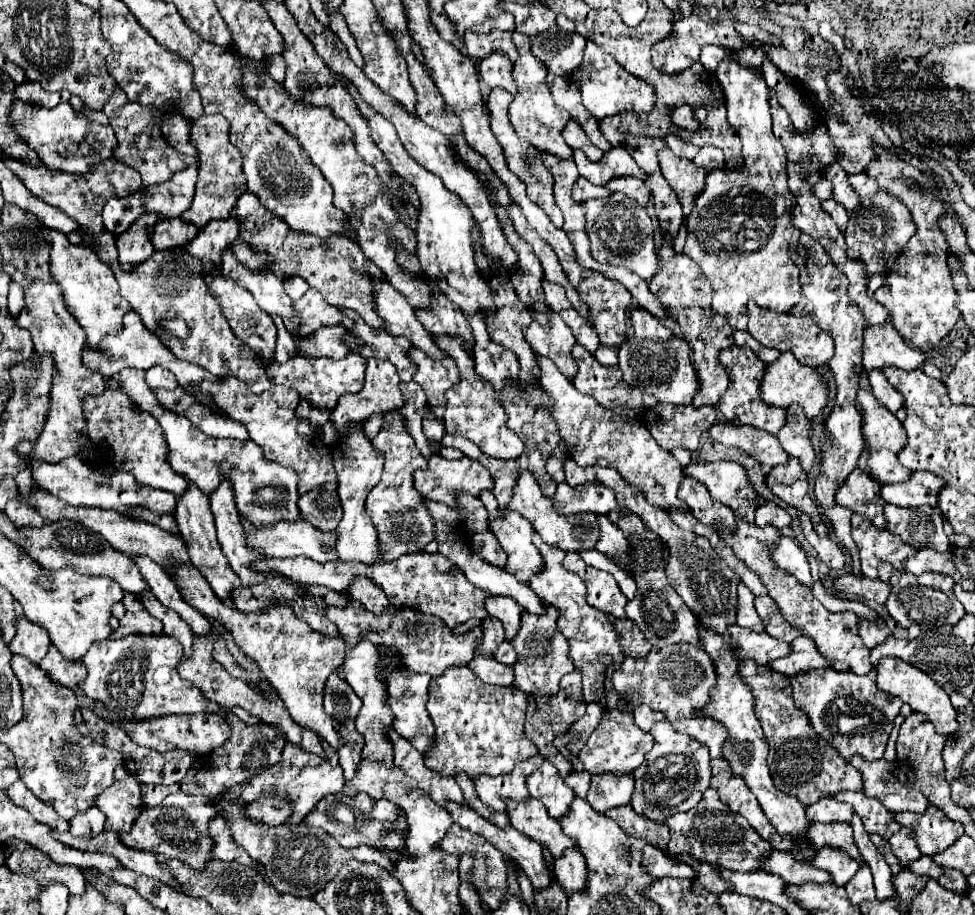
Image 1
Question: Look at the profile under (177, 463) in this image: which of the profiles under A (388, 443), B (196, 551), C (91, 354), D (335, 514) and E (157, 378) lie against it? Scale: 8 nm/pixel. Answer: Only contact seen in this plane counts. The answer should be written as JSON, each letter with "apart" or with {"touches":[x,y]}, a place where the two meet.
{"A":"apart","B":{"touches":[199,489]},"C":{"touches":[127,368]},"D":{"touches":[298,507]},"E":{"touches":[146,381]}}

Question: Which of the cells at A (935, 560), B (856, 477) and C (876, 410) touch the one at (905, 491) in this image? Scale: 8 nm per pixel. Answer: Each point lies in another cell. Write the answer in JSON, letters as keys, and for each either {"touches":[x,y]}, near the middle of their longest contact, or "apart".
{"A":"apart","B":{"touches":[880,494]},"C":{"touches":[898,482]}}

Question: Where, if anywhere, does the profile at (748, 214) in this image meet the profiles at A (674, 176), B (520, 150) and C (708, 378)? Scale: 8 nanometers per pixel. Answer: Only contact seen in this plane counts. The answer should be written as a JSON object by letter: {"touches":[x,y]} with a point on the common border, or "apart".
{"A":{"touches":[698,196]},"B":"apart","C":{"touches":[711,303]}}

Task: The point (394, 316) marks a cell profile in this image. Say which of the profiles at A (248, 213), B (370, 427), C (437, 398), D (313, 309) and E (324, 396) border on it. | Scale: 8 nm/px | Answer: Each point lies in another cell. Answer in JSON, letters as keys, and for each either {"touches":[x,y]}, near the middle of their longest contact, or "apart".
{"A":{"touches":[374,302]},"B":"apart","C":{"touches":[427,355]},"D":"apart","E":"apart"}

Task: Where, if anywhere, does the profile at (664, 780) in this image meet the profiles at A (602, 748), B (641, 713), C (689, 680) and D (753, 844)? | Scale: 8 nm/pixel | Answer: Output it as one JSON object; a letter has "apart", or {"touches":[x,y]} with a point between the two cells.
{"A":{"touches":[647,751]},"B":{"touches":[654,723]},"C":{"touches":[690,735]},"D":{"touches":[690,808]}}

